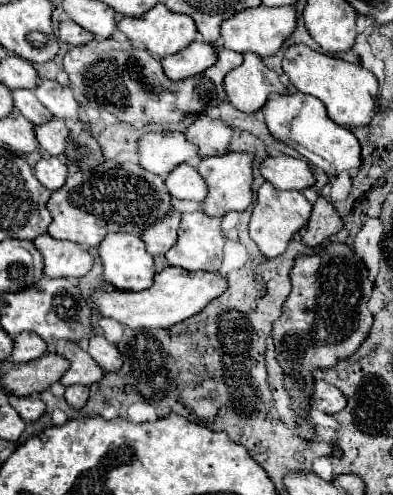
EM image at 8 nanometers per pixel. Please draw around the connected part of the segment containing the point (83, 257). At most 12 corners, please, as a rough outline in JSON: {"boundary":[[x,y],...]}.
{"boundary":[[40,235],[44,277],[84,277],[88,249]]}

